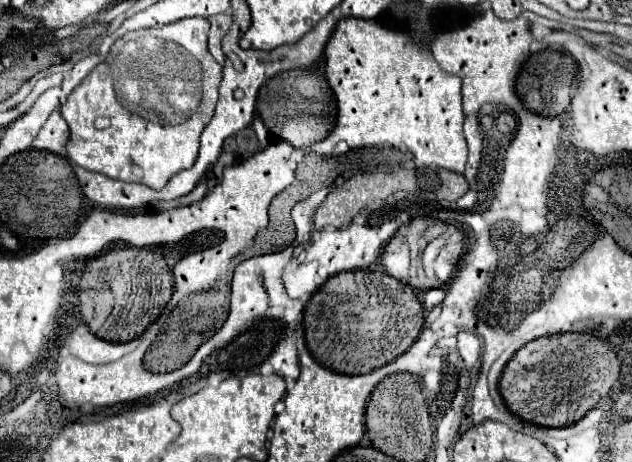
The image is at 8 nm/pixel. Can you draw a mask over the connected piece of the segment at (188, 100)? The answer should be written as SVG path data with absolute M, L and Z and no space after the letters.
M205 18L177 20L175 24L167 24L161 30L149 32L151 36L163 38L165 42L183 46L199 62L199 80L177 80L177 100L173 100L171 90L171 118L177 120L171 120L169 124L153 122L127 110L117 100L113 78L107 74L107 70L103 70L105 64L97 64L59 110L71 132L71 138L65 146L67 158L85 170L123 182L139 182L153 190L163 188L175 172L191 168L197 160L199 136L213 116L217 88L221 82L221 66L207 50L207 32L209 22Z

